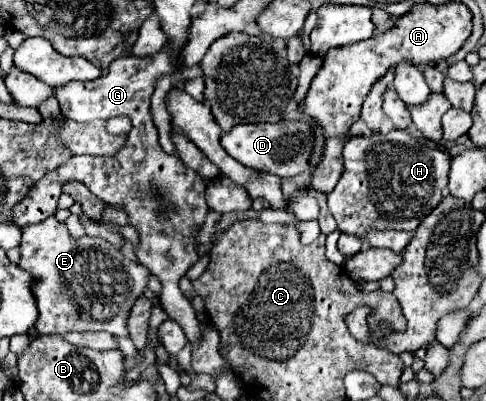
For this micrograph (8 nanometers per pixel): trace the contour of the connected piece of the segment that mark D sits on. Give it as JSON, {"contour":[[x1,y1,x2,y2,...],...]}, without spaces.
{"contour":[[281,120,277,124,239,124,221,136,221,146,243,166,281,178,291,178,311,168,309,160,313,154,313,142,313,128,303,120]]}

